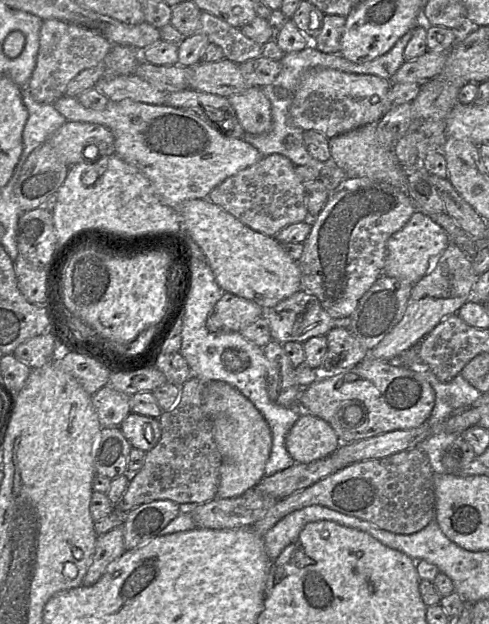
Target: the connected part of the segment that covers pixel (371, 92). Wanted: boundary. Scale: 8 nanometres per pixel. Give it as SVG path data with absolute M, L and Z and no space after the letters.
M313 68L302 77L289 109L292 123L302 130L315 130L332 138L356 128L376 124L386 111L386 97L392 87L390 79L370 74L353 74L329 68Z

